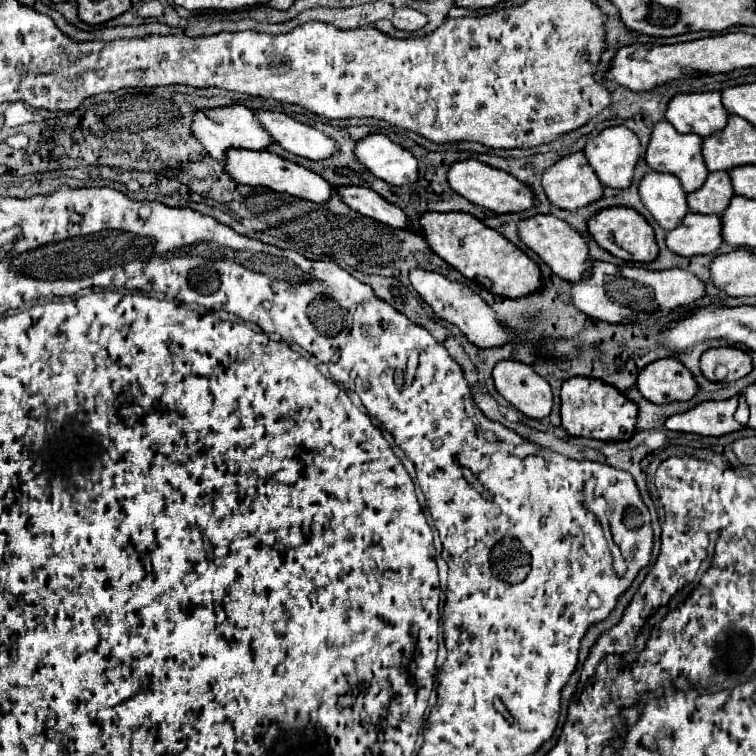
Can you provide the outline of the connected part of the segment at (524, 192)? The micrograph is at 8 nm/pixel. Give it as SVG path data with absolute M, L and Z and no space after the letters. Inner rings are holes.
M462 160L462 162L454 162L448 172L446 172L448 184L454 192L458 192L460 196L464 196L466 200L470 200L472 204L478 204L486 210L492 210L496 214L506 214L506 212L522 212L528 210L534 202L532 190L522 184L520 180L516 180L514 176L510 176L504 170L492 168L488 164L482 164L478 160Z

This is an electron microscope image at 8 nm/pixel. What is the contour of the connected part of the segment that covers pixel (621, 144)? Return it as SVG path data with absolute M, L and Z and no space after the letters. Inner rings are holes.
M626 126L604 128L586 142L584 156L604 186L628 188L640 156L640 142Z

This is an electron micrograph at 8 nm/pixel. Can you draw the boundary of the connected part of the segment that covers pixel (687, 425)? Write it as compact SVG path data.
M736 396L724 402L708 400L708 402L696 404L688 412L670 416L664 426L676 432L692 432L700 436L724 436L742 428L742 424L734 420L736 408L738 408Z

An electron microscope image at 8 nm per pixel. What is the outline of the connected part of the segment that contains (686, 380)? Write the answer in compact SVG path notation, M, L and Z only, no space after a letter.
M664 358L638 372L636 388L652 404L668 404L674 400L690 400L698 384L676 358Z

